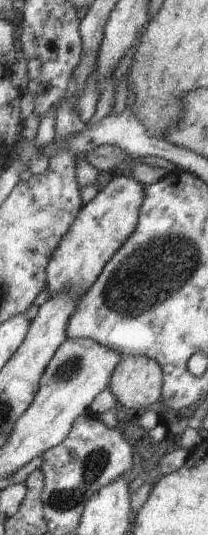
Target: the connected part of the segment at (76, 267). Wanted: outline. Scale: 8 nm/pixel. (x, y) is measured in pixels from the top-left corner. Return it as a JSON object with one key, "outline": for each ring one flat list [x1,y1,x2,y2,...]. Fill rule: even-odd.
{"outline":[[114,173,104,190,85,205,76,215,68,234,55,250,46,269,43,298,53,299,56,295,69,293,81,297,98,280,106,263,133,233,139,219,143,201,143,185,132,177]]}

